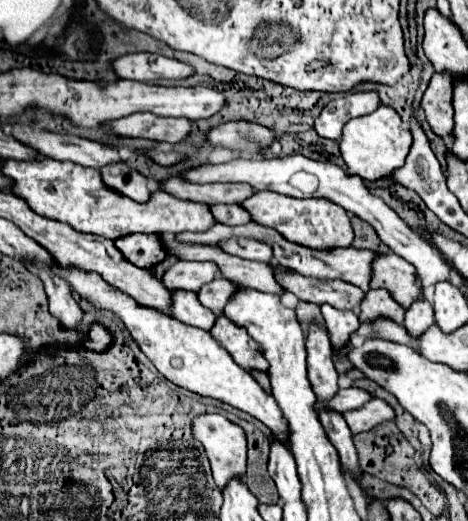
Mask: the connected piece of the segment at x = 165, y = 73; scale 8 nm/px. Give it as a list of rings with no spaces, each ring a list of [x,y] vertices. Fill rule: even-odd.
[[[152,52],[122,54],[116,60],[112,60],[112,68],[120,78],[138,80],[138,82],[154,82],[154,80],[168,80],[168,78],[178,80],[194,72],[188,64]]]

